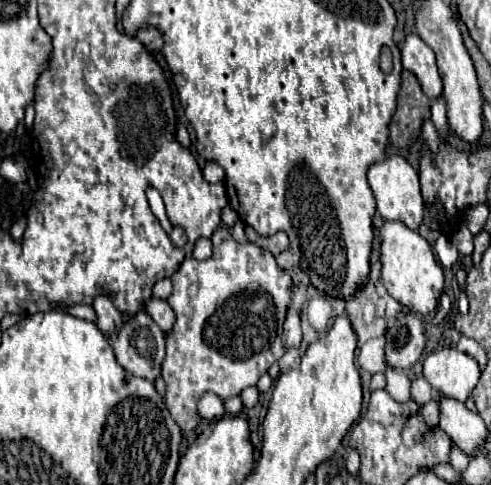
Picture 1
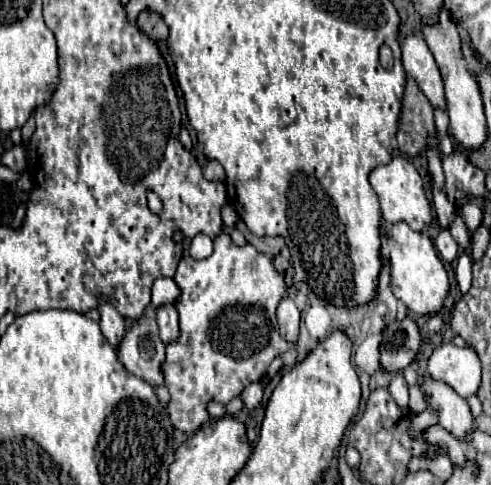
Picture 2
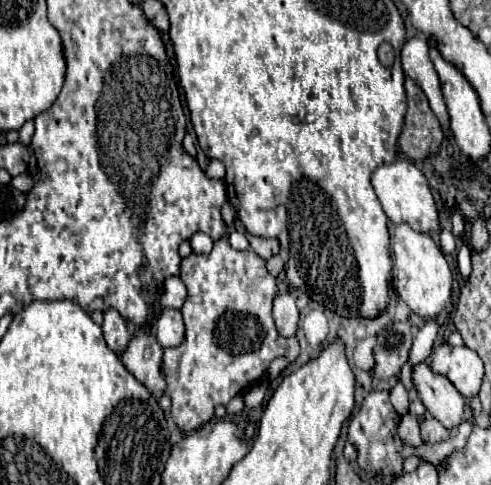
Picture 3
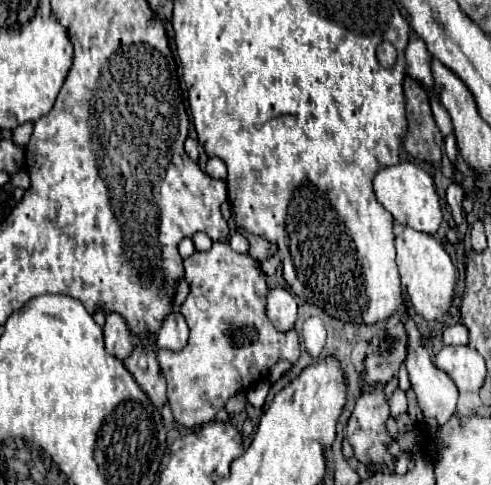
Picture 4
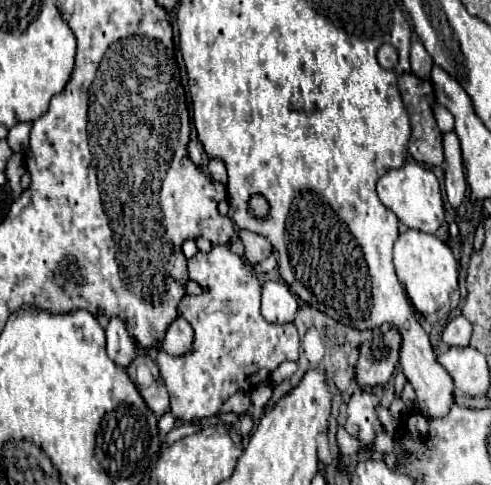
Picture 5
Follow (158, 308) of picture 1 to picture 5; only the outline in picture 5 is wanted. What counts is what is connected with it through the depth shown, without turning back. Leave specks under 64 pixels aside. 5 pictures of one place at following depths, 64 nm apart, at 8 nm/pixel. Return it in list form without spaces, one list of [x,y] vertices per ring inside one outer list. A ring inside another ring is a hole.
[[[178,316],[162,342],[162,350],[166,350],[172,356],[184,356],[188,352],[192,352],[192,342],[194,342],[194,328],[188,324],[188,320],[184,320],[182,316]]]

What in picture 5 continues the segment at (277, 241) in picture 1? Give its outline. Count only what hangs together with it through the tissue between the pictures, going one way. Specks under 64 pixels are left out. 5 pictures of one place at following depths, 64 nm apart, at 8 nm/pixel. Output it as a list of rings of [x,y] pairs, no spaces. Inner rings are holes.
[[[240,230],[238,236],[244,244],[244,258],[250,264],[258,264],[258,262],[262,262],[264,258],[268,258],[272,254],[272,246],[264,236],[248,232],[248,230]]]

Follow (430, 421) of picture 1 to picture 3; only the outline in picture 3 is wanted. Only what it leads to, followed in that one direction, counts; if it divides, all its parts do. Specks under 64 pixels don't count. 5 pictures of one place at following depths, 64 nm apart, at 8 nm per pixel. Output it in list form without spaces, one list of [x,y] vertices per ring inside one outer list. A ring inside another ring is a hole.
[[[404,414],[398,422],[398,436],[402,438],[402,442],[406,446],[422,446],[422,438],[420,438],[420,420],[412,414]]]

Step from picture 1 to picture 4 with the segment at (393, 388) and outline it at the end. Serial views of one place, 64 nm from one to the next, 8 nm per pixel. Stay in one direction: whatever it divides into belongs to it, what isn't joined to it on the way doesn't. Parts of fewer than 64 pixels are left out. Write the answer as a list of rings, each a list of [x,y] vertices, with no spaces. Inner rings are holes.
[[[396,390],[394,392],[394,396],[392,396],[392,400],[390,400],[390,414],[394,416],[394,418],[398,418],[400,414],[404,414],[406,412],[406,394],[402,392],[402,390]]]

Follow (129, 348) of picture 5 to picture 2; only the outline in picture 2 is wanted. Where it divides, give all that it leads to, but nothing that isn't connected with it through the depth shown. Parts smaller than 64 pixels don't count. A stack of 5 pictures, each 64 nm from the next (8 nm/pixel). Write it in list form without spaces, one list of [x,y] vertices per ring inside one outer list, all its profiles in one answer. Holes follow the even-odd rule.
[[[100,304],[100,328],[112,348],[118,348],[126,334],[126,320],[112,308],[112,304]]]

